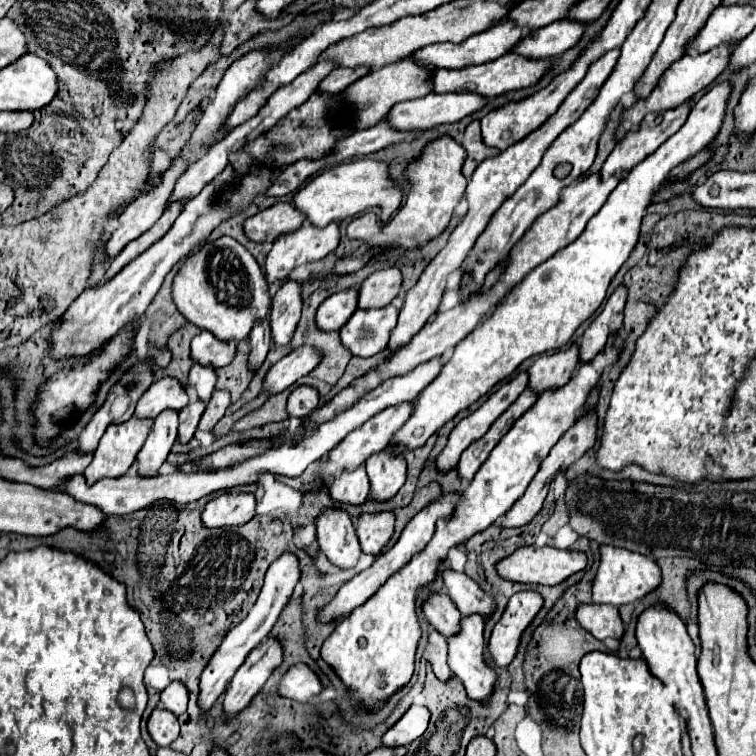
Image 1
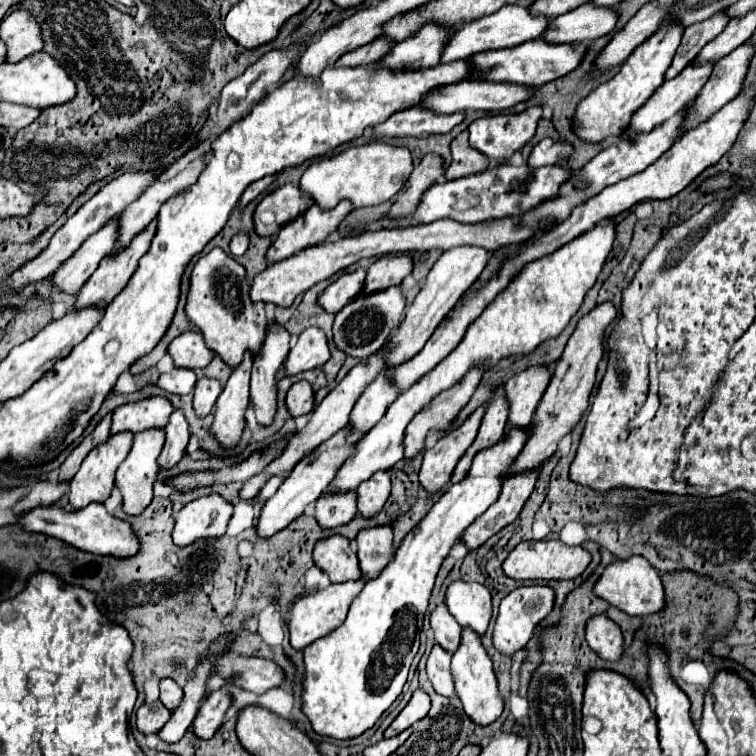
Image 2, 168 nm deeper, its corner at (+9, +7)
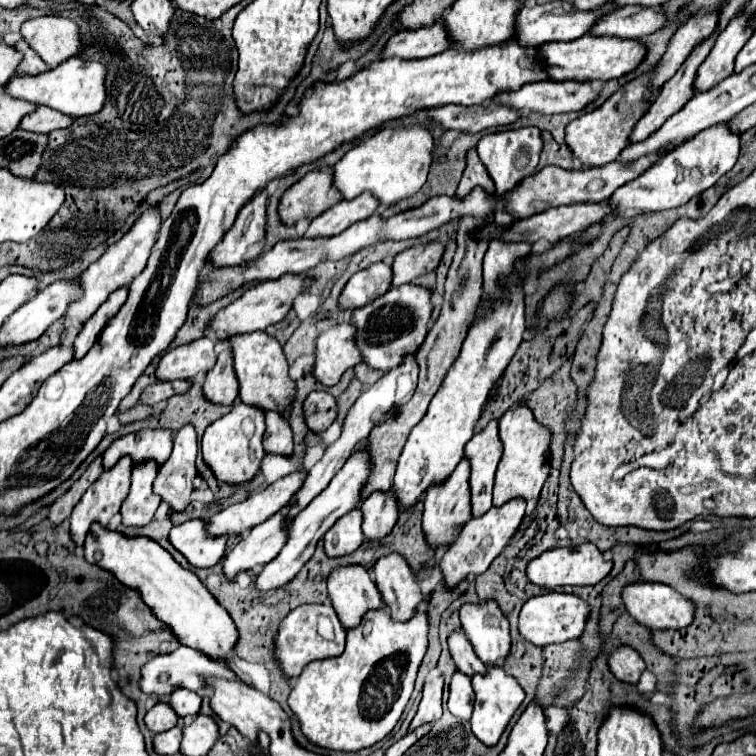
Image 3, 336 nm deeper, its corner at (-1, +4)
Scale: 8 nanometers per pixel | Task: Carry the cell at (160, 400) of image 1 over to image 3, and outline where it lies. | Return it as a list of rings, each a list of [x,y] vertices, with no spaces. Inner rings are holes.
[[[145,428],[145,432],[125,434],[105,450],[103,466],[111,468],[123,454],[129,454],[133,462],[155,460],[163,464],[173,450],[173,432],[167,428]]]

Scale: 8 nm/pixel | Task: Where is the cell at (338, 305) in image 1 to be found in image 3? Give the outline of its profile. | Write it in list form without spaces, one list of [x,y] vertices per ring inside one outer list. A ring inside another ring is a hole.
[[[375,264],[369,266],[361,272],[357,272],[347,286],[343,288],[341,296],[339,296],[339,306],[343,310],[355,310],[361,308],[365,304],[369,304],[371,300],[375,300],[377,296],[385,294],[385,290],[391,288],[391,268],[385,264]]]

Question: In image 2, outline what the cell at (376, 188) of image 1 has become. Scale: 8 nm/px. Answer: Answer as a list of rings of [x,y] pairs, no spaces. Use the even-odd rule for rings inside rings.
[[[371,141],[359,147],[349,147],[329,159],[315,161],[301,177],[301,189],[307,191],[317,205],[331,209],[341,199],[351,199],[355,207],[379,205],[397,195],[413,171],[411,151],[407,147],[395,147],[385,141]]]

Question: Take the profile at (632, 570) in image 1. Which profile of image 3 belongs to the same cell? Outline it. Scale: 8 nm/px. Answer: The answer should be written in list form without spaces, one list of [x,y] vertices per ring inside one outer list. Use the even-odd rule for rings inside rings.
[[[637,580],[637,582],[629,582],[623,588],[623,604],[627,608],[627,612],[645,628],[649,630],[663,630],[663,628],[673,628],[679,630],[683,626],[691,624],[693,618],[693,602],[689,598],[683,598],[677,590],[673,590],[671,586],[663,584],[663,582],[645,582],[645,580]]]

